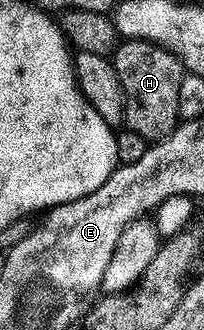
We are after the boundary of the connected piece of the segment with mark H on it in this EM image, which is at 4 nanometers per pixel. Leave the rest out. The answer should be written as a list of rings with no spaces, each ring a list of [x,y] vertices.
[[[133,39],[123,40],[114,50],[112,60],[116,67],[116,79],[120,79],[120,87],[124,91],[125,128],[136,131],[136,135],[148,143],[162,141],[180,124],[177,101],[184,74],[181,61],[151,41]]]

